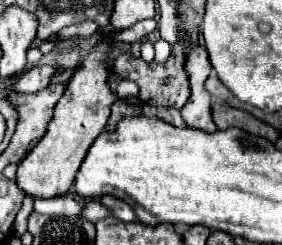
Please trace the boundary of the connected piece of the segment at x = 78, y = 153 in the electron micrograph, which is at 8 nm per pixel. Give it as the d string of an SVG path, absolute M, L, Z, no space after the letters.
M101 42L83 58L81 68L69 80L65 94L55 106L55 114L47 126L45 136L27 154L27 158L21 160L17 168L17 186L23 194L33 196L37 200L37 198L57 198L69 192L75 180L75 172L79 170L89 146L105 130L105 124L111 114L111 104L115 96L107 86L109 74L107 66L109 66L109 44Z

